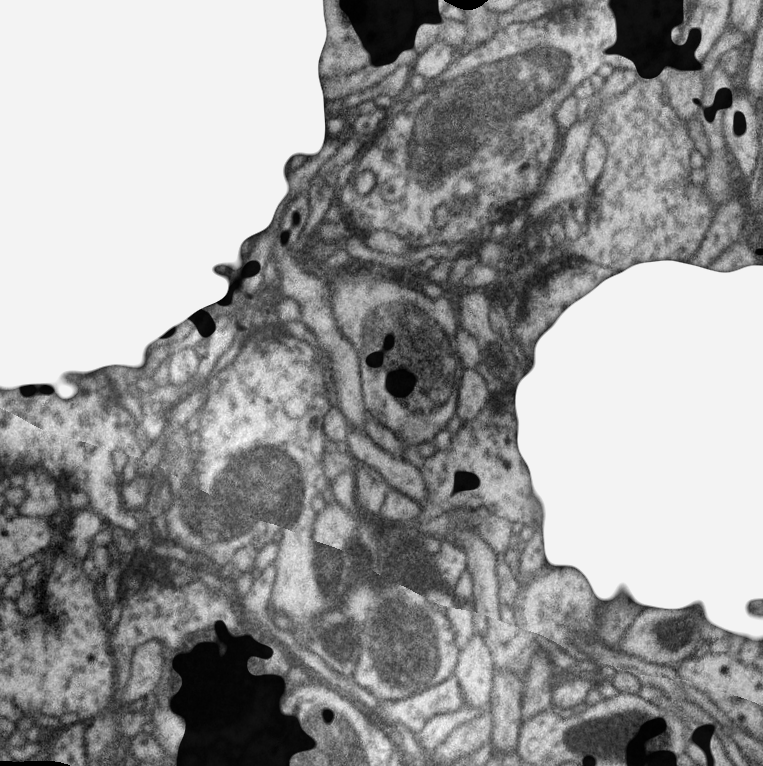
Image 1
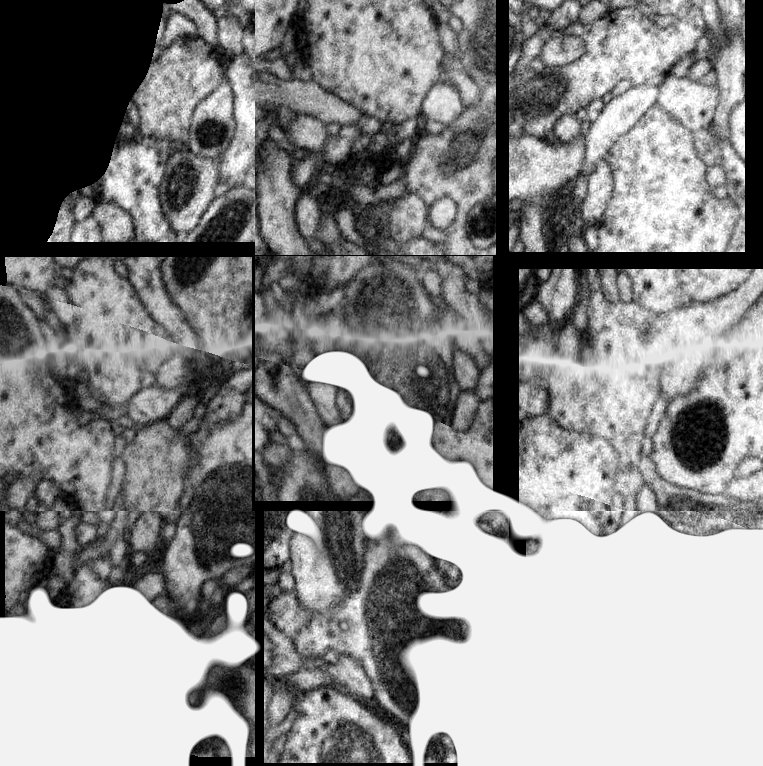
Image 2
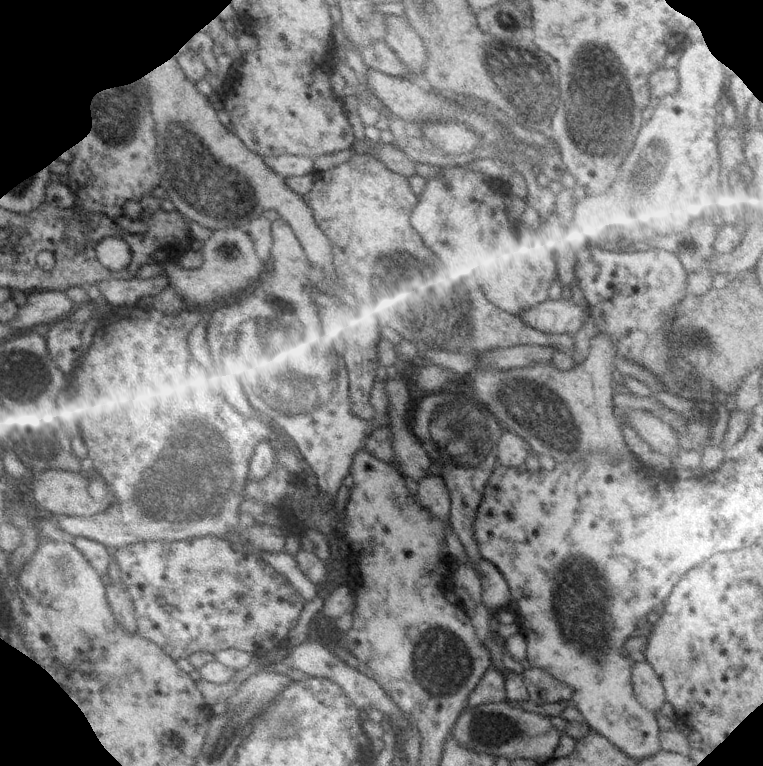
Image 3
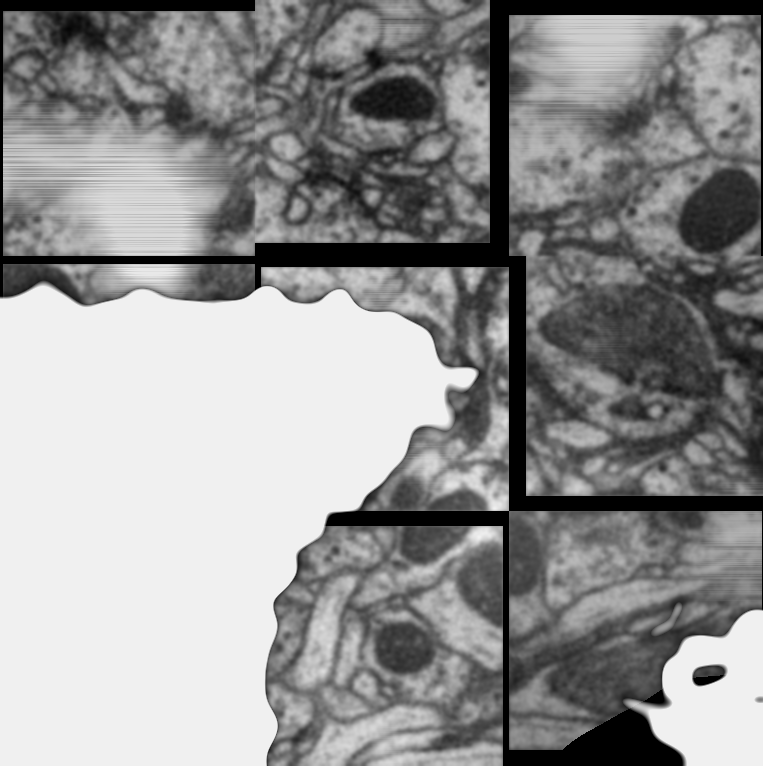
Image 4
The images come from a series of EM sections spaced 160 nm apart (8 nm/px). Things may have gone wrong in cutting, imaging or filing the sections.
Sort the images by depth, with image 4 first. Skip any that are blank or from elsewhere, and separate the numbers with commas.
4, 1, 2, 3

